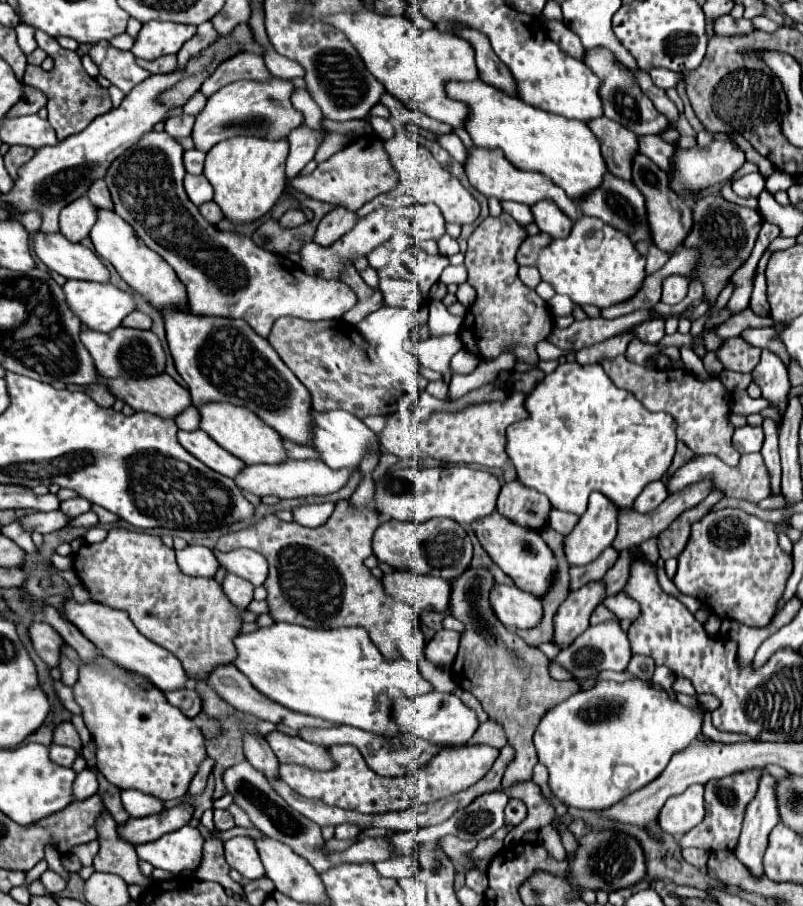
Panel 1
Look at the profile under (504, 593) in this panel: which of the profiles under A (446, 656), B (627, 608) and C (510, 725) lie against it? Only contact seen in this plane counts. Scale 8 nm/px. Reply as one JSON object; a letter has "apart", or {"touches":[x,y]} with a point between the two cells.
{"A":"apart","B":"apart","C":{"touches":[495,612]}}

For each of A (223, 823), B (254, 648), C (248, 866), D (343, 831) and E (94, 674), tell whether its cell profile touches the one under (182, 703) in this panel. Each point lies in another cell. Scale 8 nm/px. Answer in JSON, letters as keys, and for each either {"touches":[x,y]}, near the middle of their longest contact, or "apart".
{"A":"apart","B":"apart","C":"apart","D":"apart","E":{"touches":[177,707]}}

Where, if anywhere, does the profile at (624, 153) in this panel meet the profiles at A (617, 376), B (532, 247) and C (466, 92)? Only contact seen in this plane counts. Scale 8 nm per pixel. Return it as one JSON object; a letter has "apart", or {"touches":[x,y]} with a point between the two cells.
{"A":"apart","B":"apart","C":{"touches":[600,147]}}

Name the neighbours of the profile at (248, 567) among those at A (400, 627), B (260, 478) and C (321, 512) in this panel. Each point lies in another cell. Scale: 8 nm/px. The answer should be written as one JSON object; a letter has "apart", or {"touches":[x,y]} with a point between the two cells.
{"A":{"touches":[251,550]},"B":"apart","C":"apart"}

